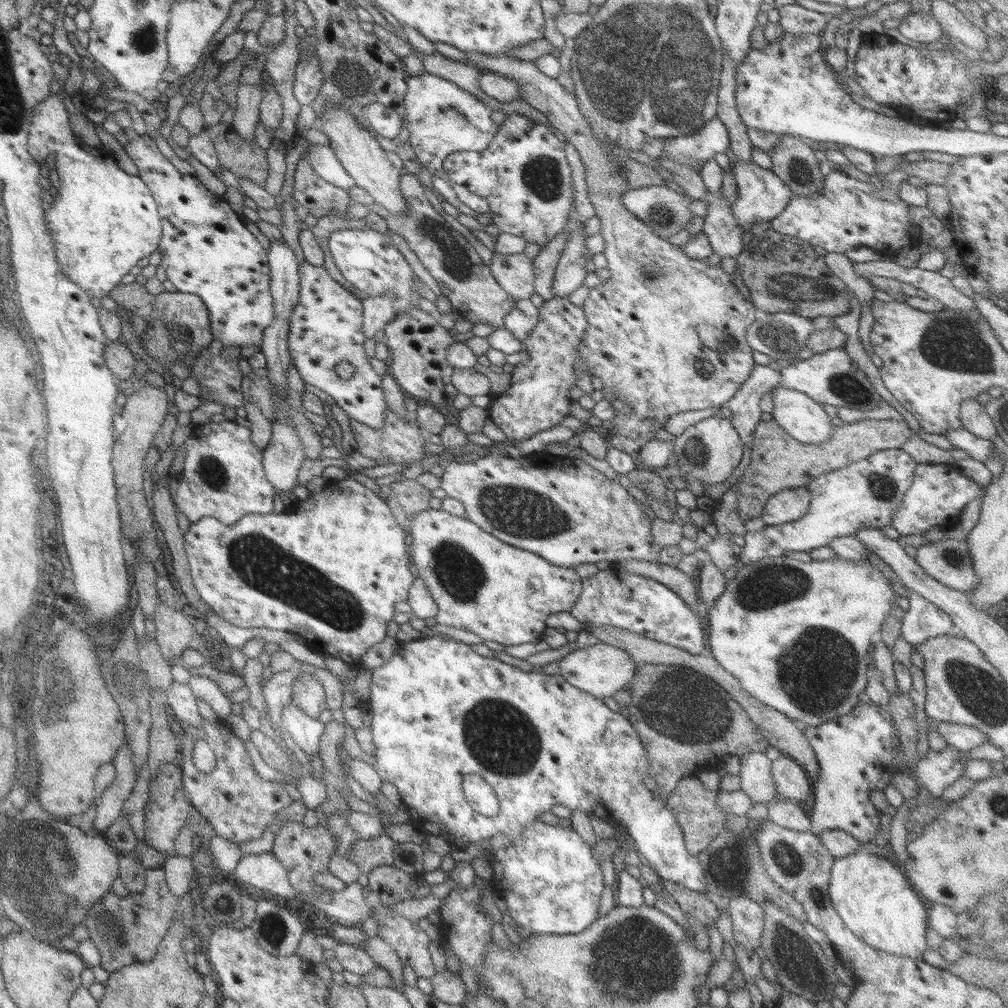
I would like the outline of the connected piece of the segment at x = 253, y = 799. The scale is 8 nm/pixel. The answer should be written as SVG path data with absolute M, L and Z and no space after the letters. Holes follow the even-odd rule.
M203 722L203 730L205 730L205 734L199 732L197 728L189 726L185 729L185 734L178 738L181 784L184 798L192 806L192 812L195 817L207 821L219 838L225 838L225 840L234 842L236 845L256 840L263 834L265 828L271 824L275 814L291 804L291 798L283 791L281 782L263 781L257 775L245 750L245 744L233 735L229 725L223 722L221 728L215 728L215 726L211 726L211 723ZM203 736L205 736L205 743L211 742L213 744L215 758L215 766L207 774L195 770L193 764L191 764L191 742L193 738L201 739Z

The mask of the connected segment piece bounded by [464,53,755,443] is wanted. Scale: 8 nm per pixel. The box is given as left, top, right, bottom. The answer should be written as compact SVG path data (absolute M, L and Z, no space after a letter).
M464 53L464 56L479 74L495 74L513 81L520 98L531 108L539 110L549 124L565 136L565 142L573 145L584 165L588 199L593 204L596 219L600 220L597 233L604 240L602 253L610 276L605 282L589 289L587 298L581 304L587 328L579 340L577 357L586 364L588 372L601 381L600 391L604 400L619 400L627 406L633 404L633 414L631 408L627 408L625 412L615 412L615 416L608 421L612 432L640 443L651 441L652 433L663 429L671 415L722 407L743 384L755 365L751 358L752 351L744 340L747 326L754 322L755 309L737 291L733 276L725 274L720 266L709 266L706 259L695 261L689 258L680 247L658 237L646 224L622 207L620 196L628 189L625 175L610 164L606 152L592 137L571 92L561 87L555 79L541 75L532 61L520 61L509 54Z

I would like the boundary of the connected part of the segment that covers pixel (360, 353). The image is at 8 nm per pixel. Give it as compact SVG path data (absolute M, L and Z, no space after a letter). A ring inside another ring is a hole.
M307 262L298 265L299 299L289 317L287 329L287 350L291 364L296 368L298 375L305 384L311 384L331 396L335 405L341 408L349 419L371 429L379 429L385 419L385 400L381 388L381 377L375 374L363 350L365 335L363 335L362 307L349 292L337 282L331 280L323 267L311 266ZM338 362L348 362L353 366L353 376L349 379L340 379L333 366Z

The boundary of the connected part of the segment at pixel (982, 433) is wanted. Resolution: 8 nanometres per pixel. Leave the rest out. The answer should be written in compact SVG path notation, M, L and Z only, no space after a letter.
M968 398L961 402L958 409L961 427L968 430L977 438L992 440L996 437L996 430L991 420L985 415L983 405L977 404L975 398Z

